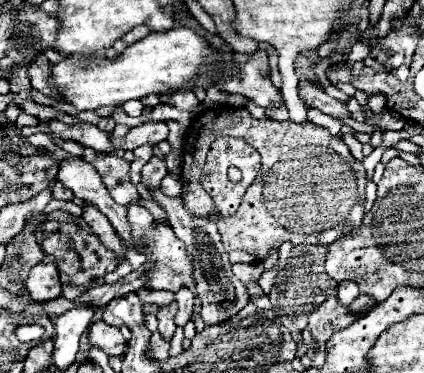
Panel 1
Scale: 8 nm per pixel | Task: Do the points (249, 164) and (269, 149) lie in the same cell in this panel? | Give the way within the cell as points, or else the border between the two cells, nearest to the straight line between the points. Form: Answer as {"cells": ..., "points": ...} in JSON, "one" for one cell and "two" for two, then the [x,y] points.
{"cells":"two","points":[[216,138],[236,137],[244,139],[248,144],[251,144],[260,153],[262,159],[262,167]]}

